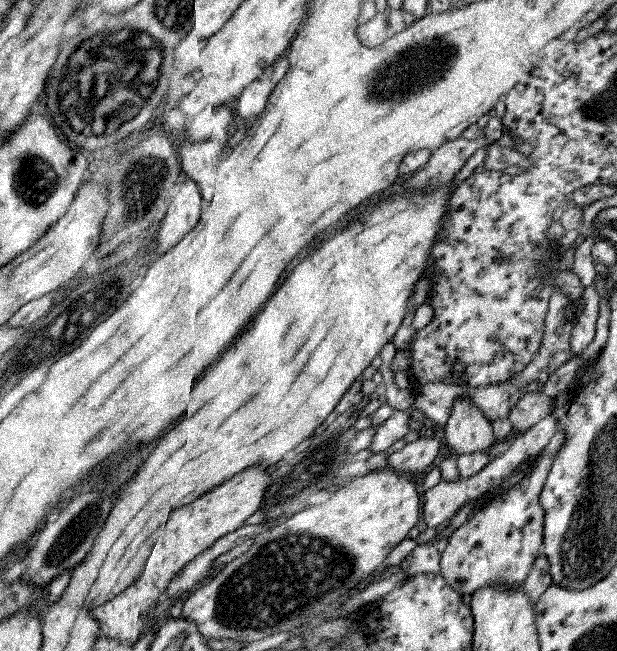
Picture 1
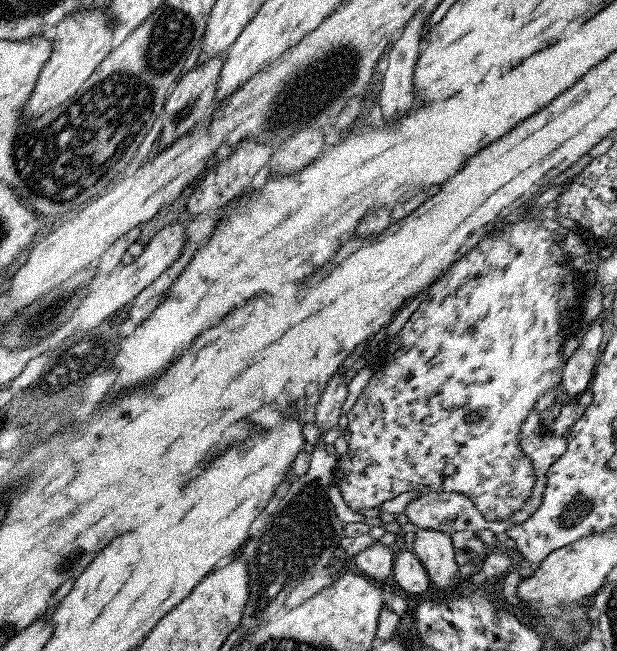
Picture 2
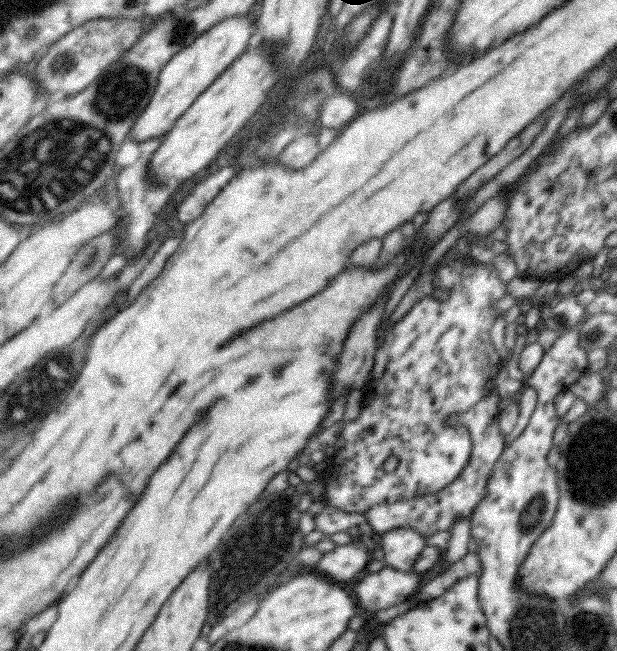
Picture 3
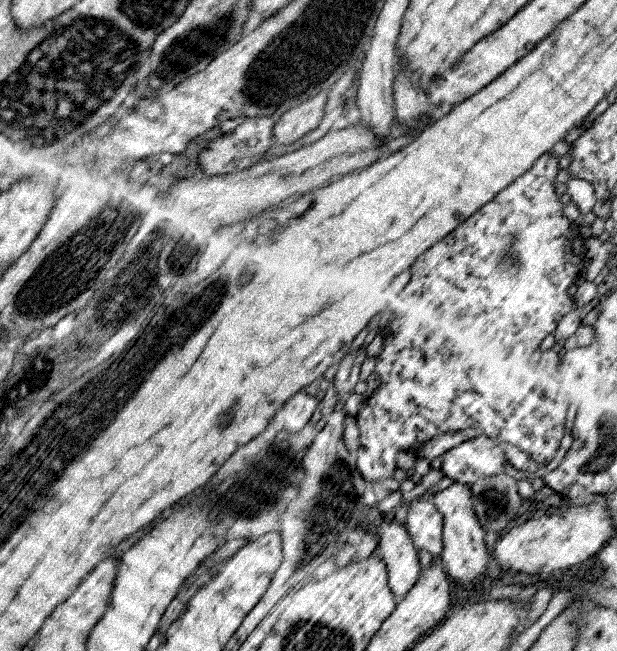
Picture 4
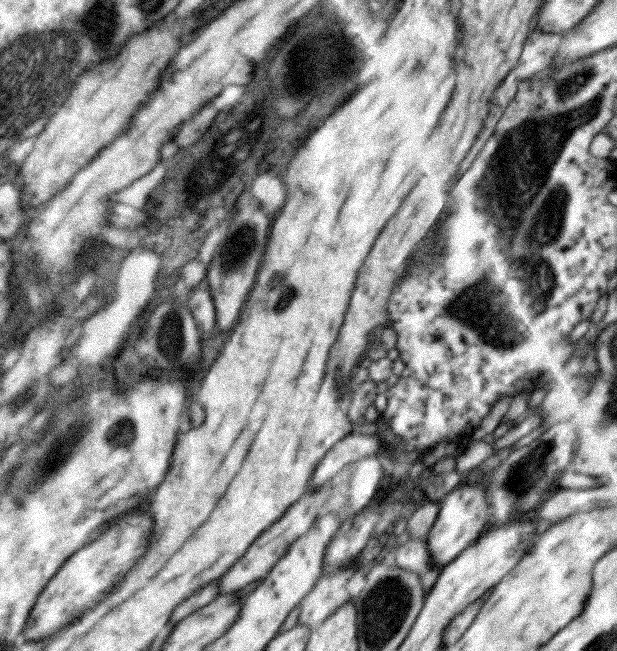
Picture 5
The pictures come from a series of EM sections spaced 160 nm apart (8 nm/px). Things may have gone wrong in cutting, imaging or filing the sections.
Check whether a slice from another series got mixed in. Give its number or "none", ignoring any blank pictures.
none

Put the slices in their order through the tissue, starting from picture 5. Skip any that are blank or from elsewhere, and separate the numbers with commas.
5, 4, 2, 3, 1

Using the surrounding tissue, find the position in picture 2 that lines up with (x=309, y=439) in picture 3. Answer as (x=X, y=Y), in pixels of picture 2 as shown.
(x=323, y=428)

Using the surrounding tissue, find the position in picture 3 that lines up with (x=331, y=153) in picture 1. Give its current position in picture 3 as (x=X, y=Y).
(x=270, y=258)

